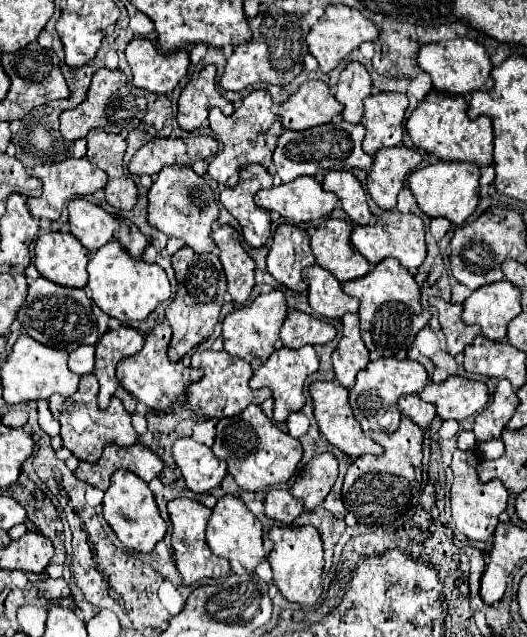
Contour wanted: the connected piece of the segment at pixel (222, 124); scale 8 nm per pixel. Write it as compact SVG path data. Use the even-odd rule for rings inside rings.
M265 89L253 91L243 99L243 105L233 113L233 115L223 115L221 109L211 109L209 113L209 123L213 133L219 137L219 141L223 143L223 151L219 151L215 155L215 159L209 163L207 167L207 175L211 179L215 179L217 183L223 183L225 187L233 187L239 181L239 171L245 165L251 163L259 163L265 169L271 165L271 157L277 145L277 139L283 131L283 125L277 117L277 113L273 113L273 101L271 95Z

